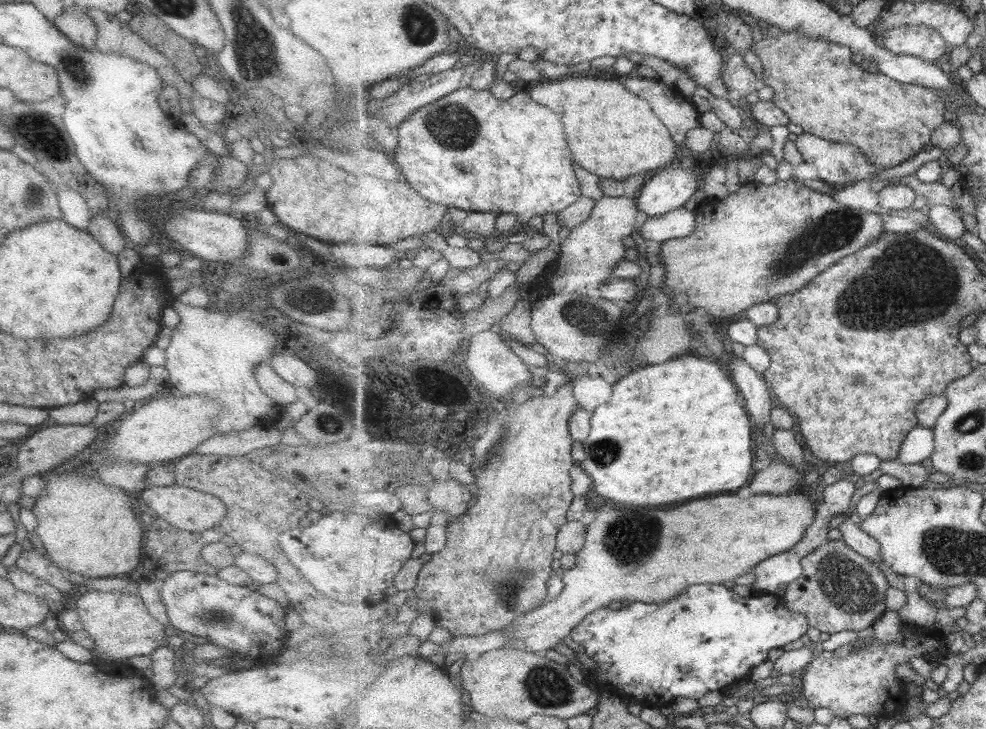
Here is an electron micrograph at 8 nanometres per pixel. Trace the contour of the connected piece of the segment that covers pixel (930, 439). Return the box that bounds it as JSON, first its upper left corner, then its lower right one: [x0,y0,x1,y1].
[899,425,936,464]

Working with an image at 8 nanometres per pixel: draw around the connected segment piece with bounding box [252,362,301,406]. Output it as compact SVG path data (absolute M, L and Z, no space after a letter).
M261 362L252 370L259 388L279 406L286 406L299 399L301 392L285 382L267 362Z

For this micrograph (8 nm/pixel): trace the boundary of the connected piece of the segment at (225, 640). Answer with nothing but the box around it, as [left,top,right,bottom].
[159,571,285,658]

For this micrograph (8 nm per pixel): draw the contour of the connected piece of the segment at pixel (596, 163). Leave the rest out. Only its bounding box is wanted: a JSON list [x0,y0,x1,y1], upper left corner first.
[529,78,680,181]

